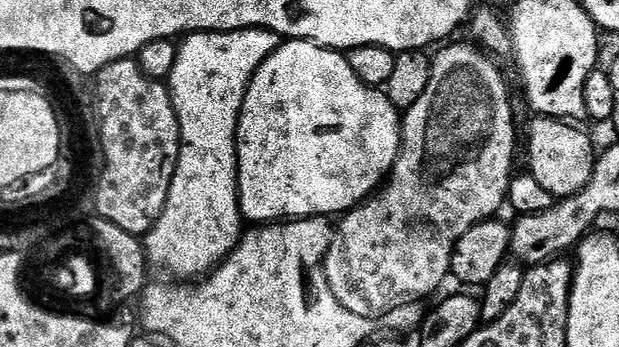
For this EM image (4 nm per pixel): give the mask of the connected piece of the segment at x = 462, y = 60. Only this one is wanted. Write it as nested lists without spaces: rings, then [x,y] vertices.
[[[445,44],[439,50],[441,53],[432,57],[430,83],[426,83],[426,91],[423,93],[422,99],[418,99],[418,103],[414,103],[414,107],[410,107],[403,114],[400,131],[400,154],[391,173],[388,174],[388,180],[367,201],[363,201],[355,209],[349,209],[339,218],[338,249],[340,245],[341,253],[340,257],[334,258],[335,256],[333,256],[327,262],[328,286],[334,291],[338,303],[342,303],[342,307],[354,315],[376,319],[379,318],[379,313],[380,316],[387,314],[389,309],[397,309],[409,299],[420,299],[416,297],[424,297],[427,293],[434,292],[444,280],[449,280],[452,272],[452,256],[458,239],[462,239],[462,235],[466,235],[466,231],[470,231],[470,227],[495,218],[499,214],[496,212],[500,208],[502,210],[505,208],[508,183],[514,176],[512,160],[516,157],[516,125],[512,122],[512,105],[508,102],[508,85],[504,82],[499,67],[482,50],[475,49],[475,47],[480,47],[475,44],[472,44],[473,46],[452,44]]]

